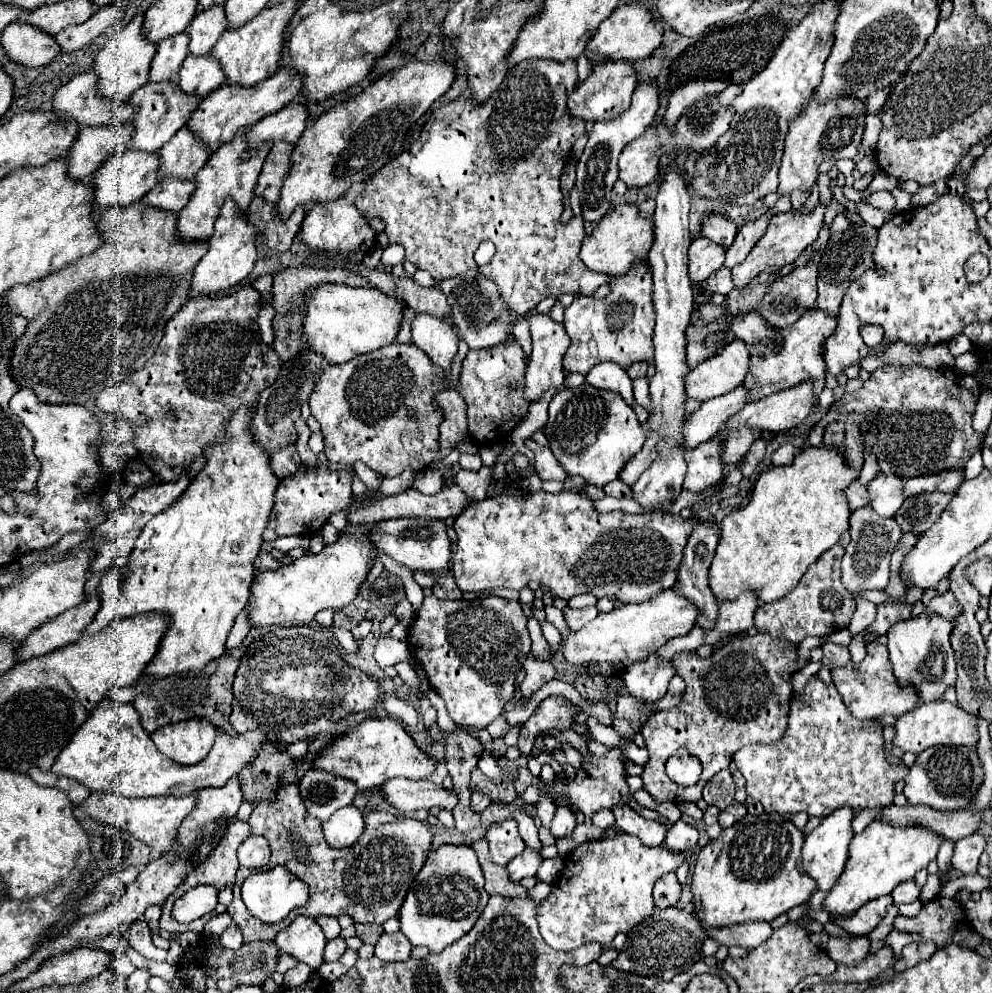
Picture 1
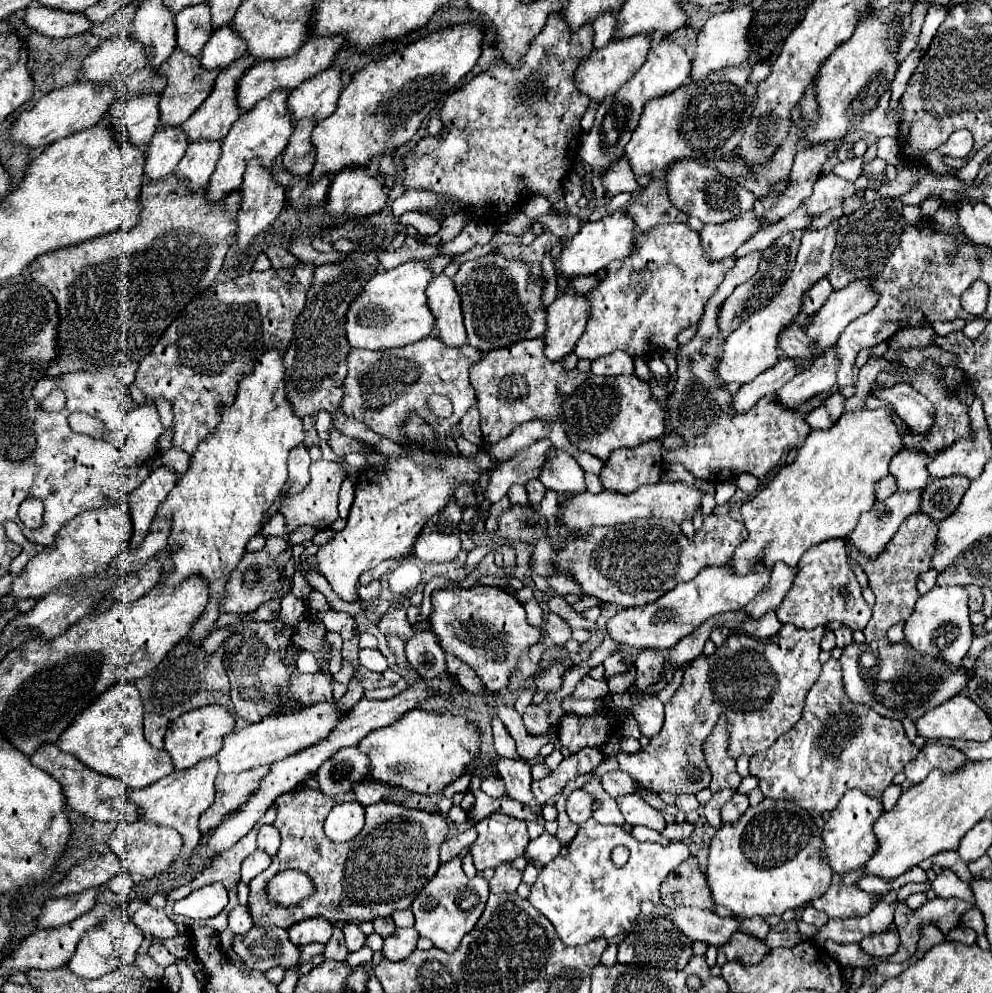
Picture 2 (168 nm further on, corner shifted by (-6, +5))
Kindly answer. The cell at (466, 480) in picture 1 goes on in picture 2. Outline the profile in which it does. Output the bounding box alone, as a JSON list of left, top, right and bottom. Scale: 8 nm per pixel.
[456,436,480,457]

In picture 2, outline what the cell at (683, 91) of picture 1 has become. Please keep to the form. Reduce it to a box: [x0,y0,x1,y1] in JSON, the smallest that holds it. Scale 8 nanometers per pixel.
[691,6,753,82]

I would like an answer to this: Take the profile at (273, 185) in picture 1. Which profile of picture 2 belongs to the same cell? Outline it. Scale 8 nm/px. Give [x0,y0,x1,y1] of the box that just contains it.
[283,122,315,176]

